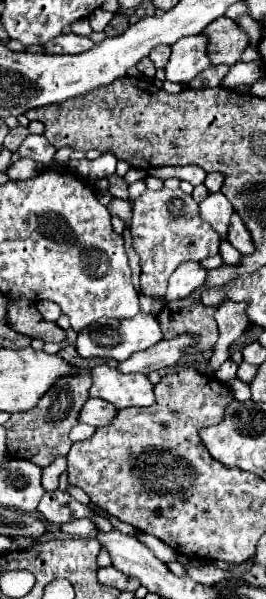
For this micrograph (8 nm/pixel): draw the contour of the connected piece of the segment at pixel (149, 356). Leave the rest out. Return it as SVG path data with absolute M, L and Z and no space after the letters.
M175 336L173 340L165 342L161 340L159 346L153 346L151 350L135 352L125 362L119 362L119 372L143 372L149 374L151 370L161 370L167 366L173 366L181 360L183 352L189 350L195 344L193 336Z

